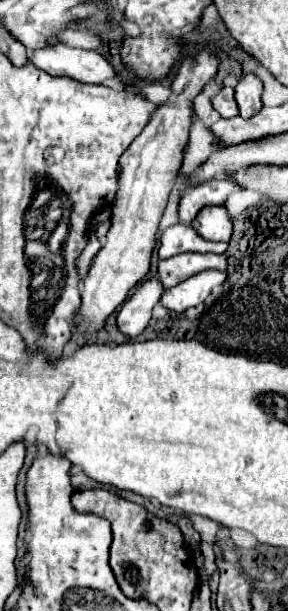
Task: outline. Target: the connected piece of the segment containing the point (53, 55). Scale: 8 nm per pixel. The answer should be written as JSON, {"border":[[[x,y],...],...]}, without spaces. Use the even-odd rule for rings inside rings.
{"border":[[[52,42],[52,46],[32,50],[28,62],[52,76],[68,76],[84,84],[104,84],[116,76],[112,66],[98,52],[72,48],[62,42]]]}

